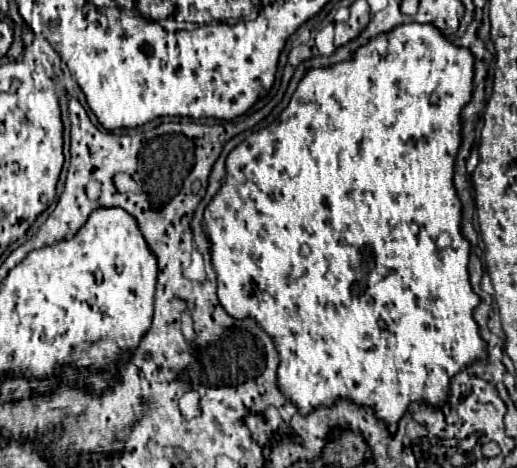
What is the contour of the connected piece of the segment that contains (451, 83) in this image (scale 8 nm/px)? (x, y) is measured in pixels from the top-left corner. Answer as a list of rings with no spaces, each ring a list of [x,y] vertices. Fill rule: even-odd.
[[[400,24],[392,32],[372,38],[354,54],[350,62],[308,70],[282,116],[268,128],[250,134],[230,152],[226,160],[226,180],[204,212],[206,234],[212,242],[212,264],[218,274],[218,298],[230,316],[250,316],[274,338],[280,354],[280,390],[298,406],[302,414],[310,414],[320,404],[334,406],[334,402],[344,396],[356,404],[372,406],[376,416],[384,420],[394,434],[396,424],[410,402],[428,400],[434,408],[440,408],[444,402],[444,392],[448,392],[450,376],[466,368],[470,362],[486,358],[486,342],[480,338],[478,324],[472,318],[472,310],[480,304],[480,298],[472,292],[468,280],[470,244],[460,234],[462,204],[452,184],[454,160],[462,142],[460,112],[472,96],[472,76],[474,56],[470,50],[454,46],[432,24]],[[440,232],[448,232],[452,238],[452,244],[444,250],[440,250],[434,242]],[[380,320],[386,326],[380,328]]]

